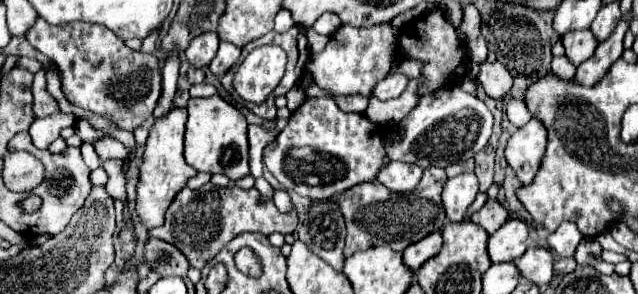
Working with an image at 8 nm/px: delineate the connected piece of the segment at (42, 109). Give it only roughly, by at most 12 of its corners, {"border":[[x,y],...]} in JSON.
{"border":[[46,70],[36,72],[36,118],[58,112],[58,102],[46,88]]}

